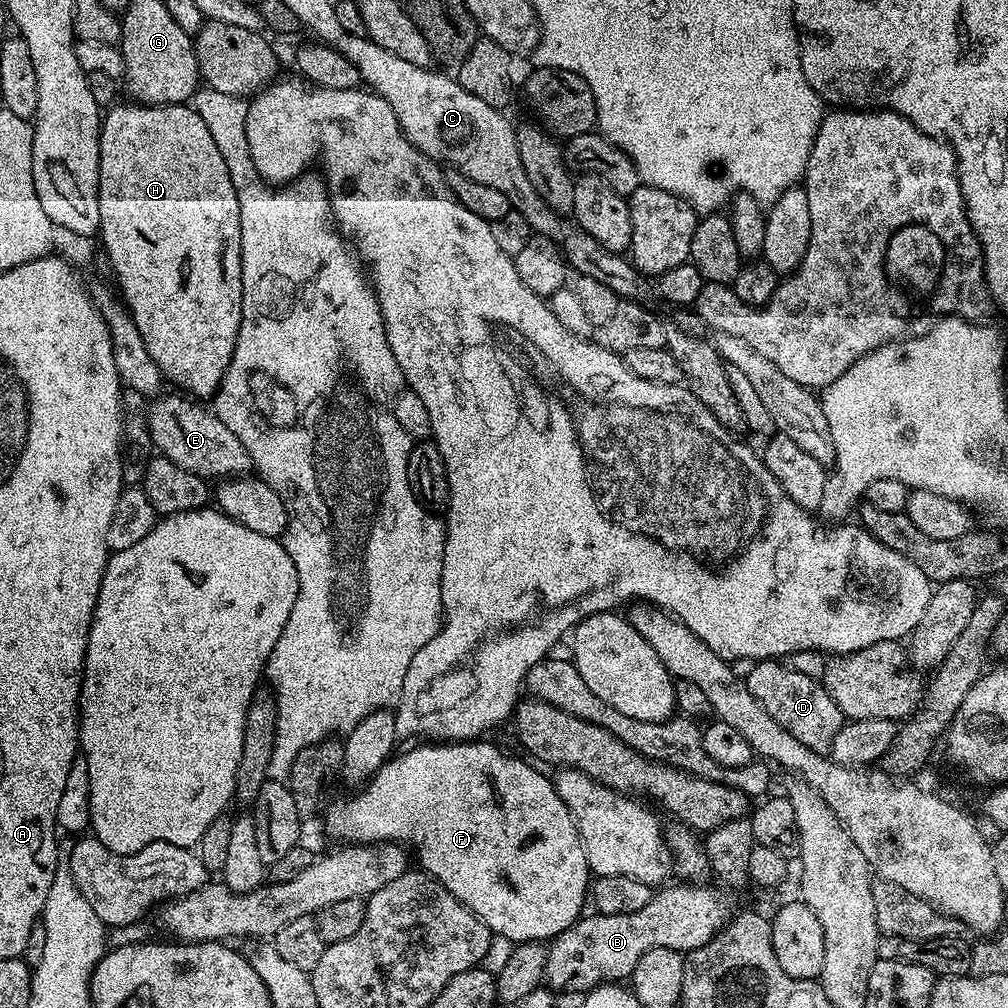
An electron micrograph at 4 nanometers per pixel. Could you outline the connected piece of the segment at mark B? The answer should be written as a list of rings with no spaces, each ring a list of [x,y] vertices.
[[[676,882],[673,888],[661,887],[650,902],[646,902],[642,910],[634,910],[634,914],[585,915],[547,945],[544,984],[556,994],[587,994],[599,984],[627,981],[634,966],[638,966],[638,958],[649,950],[665,948],[687,954],[706,946],[706,942],[724,929],[734,912],[727,891],[706,885],[704,882]]]

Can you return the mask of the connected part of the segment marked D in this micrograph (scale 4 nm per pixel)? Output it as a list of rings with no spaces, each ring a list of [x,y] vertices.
[[[762,660],[751,665],[746,679],[746,687],[752,692],[752,697],[764,707],[766,714],[778,722],[802,746],[824,754],[829,751],[834,734],[846,723],[842,710],[830,698],[819,679],[796,672],[791,666],[782,665],[776,660]]]

